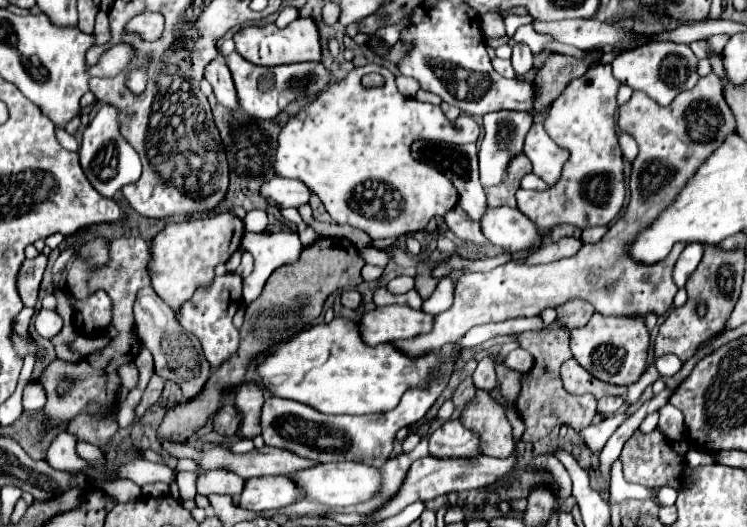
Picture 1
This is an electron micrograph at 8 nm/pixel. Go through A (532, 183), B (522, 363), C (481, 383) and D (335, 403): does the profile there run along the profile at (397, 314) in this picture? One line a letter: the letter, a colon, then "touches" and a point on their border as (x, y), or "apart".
A: apart
B: apart
C: apart
D: touches (365, 341)

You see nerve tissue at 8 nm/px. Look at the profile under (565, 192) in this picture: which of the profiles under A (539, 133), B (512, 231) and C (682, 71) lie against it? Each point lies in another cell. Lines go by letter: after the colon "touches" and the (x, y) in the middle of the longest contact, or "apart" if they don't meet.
A: touches (560, 147)
B: touches (528, 219)
C: touches (614, 76)

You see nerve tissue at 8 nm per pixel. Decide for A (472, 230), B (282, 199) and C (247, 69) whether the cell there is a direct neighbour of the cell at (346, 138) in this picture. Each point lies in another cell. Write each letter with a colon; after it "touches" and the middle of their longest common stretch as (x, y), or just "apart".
A: touches (449, 209)
B: touches (295, 179)
C: touches (320, 92)

